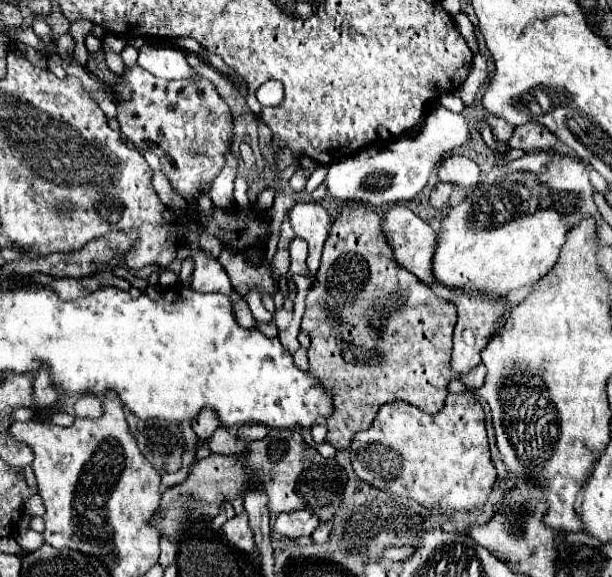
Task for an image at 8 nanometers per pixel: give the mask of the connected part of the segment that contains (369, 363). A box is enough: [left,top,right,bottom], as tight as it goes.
[301,205,486,449]

